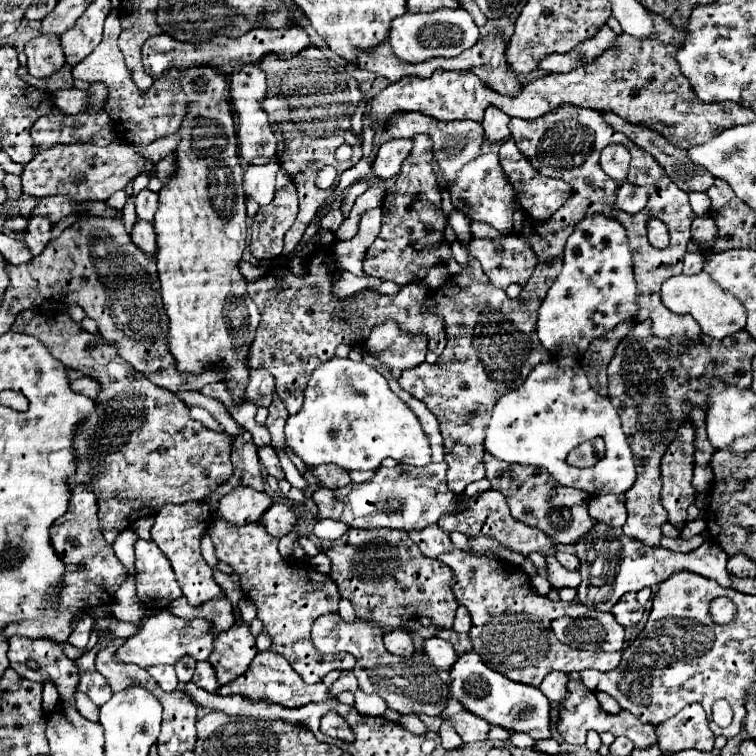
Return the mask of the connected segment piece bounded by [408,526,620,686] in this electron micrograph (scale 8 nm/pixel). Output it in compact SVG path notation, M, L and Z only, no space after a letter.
M428 526L424 530L408 532L424 556L440 560L452 570L452 592L456 602L464 606L472 616L470 640L474 650L482 656L482 662L504 674L512 682L540 686L548 672L580 672L594 668L600 672L614 670L620 662L620 652L586 652L572 650L562 644L550 630L550 622L560 616L582 618L588 608L576 602L554 602L548 596L540 596L532 590L530 576L510 562L502 562L488 556L472 556L450 542L450 536L440 526Z

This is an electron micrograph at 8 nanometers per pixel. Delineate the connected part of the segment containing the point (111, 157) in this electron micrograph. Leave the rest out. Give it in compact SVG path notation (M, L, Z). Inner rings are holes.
M114 140L110 142L108 146L52 146L52 150L42 150L40 154L34 156L32 162L28 162L24 166L24 172L22 172L22 188L24 192L32 194L32 196L50 196L50 194L66 194L70 198L76 198L76 200L108 200L114 192L118 190L124 190L126 184L136 178L138 174L150 174L150 176L156 176L156 164L152 160L148 160L146 156L142 156L132 144L128 142L120 142L120 140ZM48 162L66 162L66 164L60 164L60 166L66 166L68 170L66 172L54 172L54 170L48 170Z

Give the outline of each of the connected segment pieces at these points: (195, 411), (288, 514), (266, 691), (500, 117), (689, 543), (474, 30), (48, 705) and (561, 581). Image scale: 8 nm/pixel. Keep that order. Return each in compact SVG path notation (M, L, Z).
M190 406L190 414L192 414L194 420L202 422L206 428L212 428L212 430L216 430L216 432L224 432L224 428L216 422L216 418L214 418L208 410L204 410L204 408L196 408L196 406Z
M274 504L274 506L270 506L266 510L266 514L264 514L262 520L264 520L266 530L272 536L282 538L282 536L294 532L294 526L298 522L298 516L296 516L296 512L292 510L290 504Z
M258 652L256 658L252 660L252 664L248 666L248 670L238 676L236 680L220 686L216 690L216 694L220 696L228 696L228 694L240 694L240 696L246 696L250 700L268 700L272 704L280 704L284 708L300 708L300 706L306 706L308 702L324 702L328 700L328 688L332 686L334 680L338 680L340 672L338 670L332 670L330 674L326 674L326 680L318 682L318 684L312 684L308 686L294 670L292 666L288 664L288 660L280 654L274 654L274 652Z
M488 108L486 114L484 114L484 120L482 120L482 126L484 126L484 140L494 144L494 142L504 142L508 136L510 136L510 130L508 130L508 122L510 118L504 116L502 110L496 110L496 108Z
M663 536L660 540L660 546L670 548L670 550L678 550L678 552L692 552L692 550L698 548L702 542L704 542L702 536L694 536L694 538L690 538L690 540Z
M438 8L428 14L406 12L404 16L400 16L392 22L392 30L388 36L396 56L400 60L406 60L412 64L426 62L428 58L436 58L436 56L444 56L444 58L458 56L464 50L472 48L474 42L478 42L478 38L480 38L480 28L474 24L470 14L462 8L458 8L458 10Z
M50 682L44 684L44 710L52 712L54 706L56 706L56 702L58 702L58 690L56 690L56 686L50 684Z
M546 556L546 568L548 568L548 582L556 590L564 586L576 588L580 584L580 574L566 570L554 556Z

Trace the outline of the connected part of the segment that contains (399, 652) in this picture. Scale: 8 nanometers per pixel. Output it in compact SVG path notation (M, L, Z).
M396 628L384 636L386 650L396 656L412 656L414 654L414 640L406 628Z

